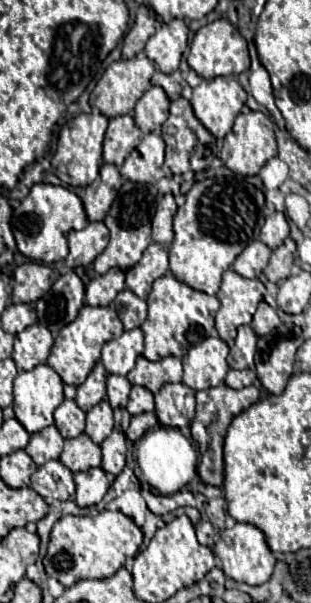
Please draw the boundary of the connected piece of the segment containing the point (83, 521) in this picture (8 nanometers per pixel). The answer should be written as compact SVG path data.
M102 511L96 517L62 517L48 543L44 557L44 569L48 577L58 579L64 587L72 587L80 579L104 579L112 577L128 557L134 557L142 545L142 531L120 511Z

